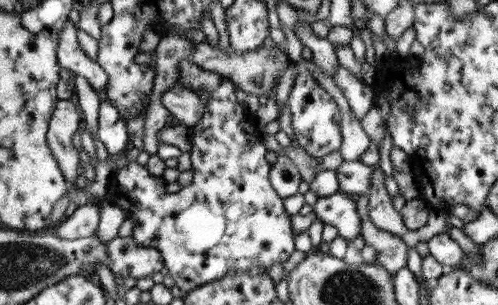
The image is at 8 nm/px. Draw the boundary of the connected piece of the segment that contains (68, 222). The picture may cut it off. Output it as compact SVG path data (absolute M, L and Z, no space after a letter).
M83 205L61 221L56 235L61 239L80 239L96 234L100 225L100 211L100 205Z

